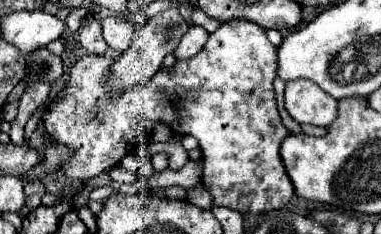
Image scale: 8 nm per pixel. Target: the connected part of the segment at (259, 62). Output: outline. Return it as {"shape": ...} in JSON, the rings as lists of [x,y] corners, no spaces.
{"shape":[[[241,19],[223,23],[209,35],[209,41],[193,59],[177,61],[171,71],[159,69],[149,83],[127,89],[117,99],[109,99],[105,91],[105,77],[111,63],[113,59],[105,55],[81,57],[71,67],[63,101],[53,105],[41,123],[51,139],[73,149],[73,157],[63,165],[63,173],[71,183],[87,181],[115,167],[127,151],[141,143],[141,137],[149,137],[157,123],[165,123],[171,131],[179,135],[193,135],[199,141],[203,153],[203,185],[211,193],[213,205],[229,207],[239,213],[269,213],[273,209],[281,209],[293,197],[291,179],[285,175],[285,167],[279,157],[279,147],[287,133],[279,119],[273,95],[277,47],[269,43],[263,27]]]}

